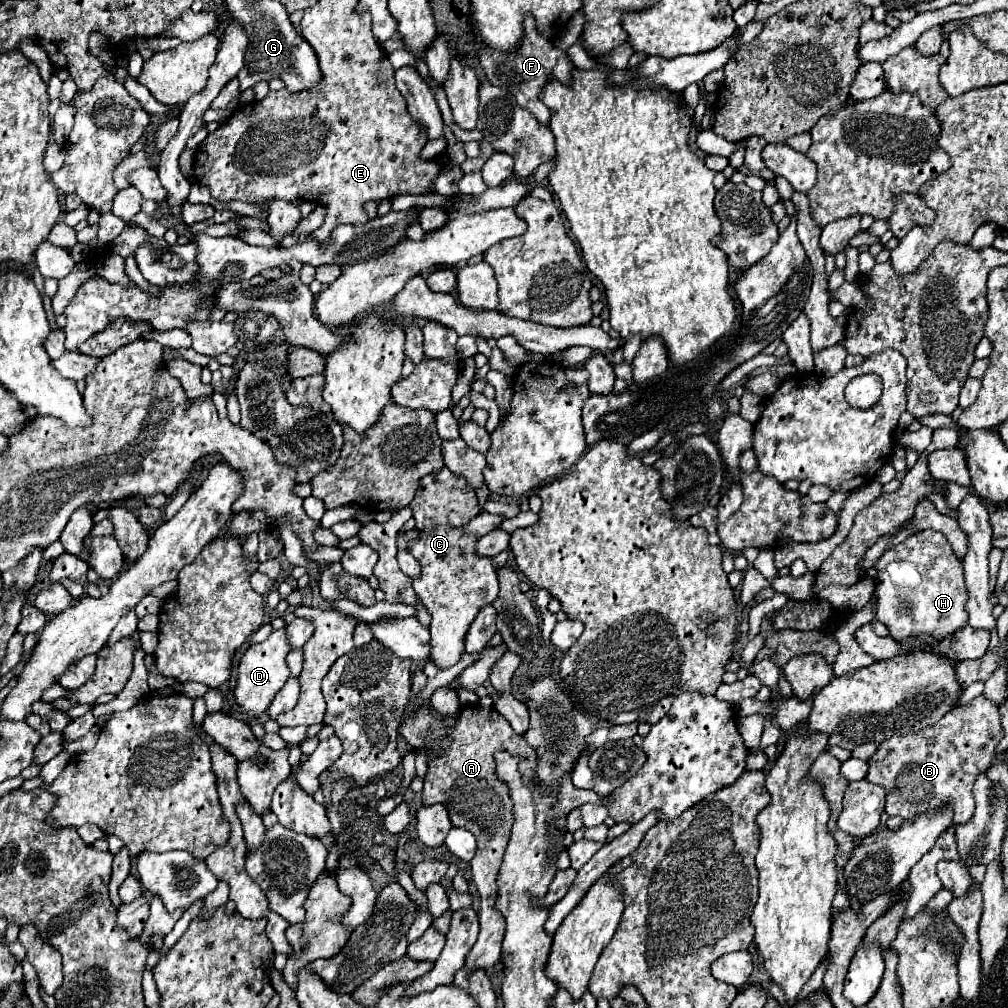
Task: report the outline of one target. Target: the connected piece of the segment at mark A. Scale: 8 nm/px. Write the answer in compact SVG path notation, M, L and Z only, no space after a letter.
M465 706L461 710L459 724L451 730L451 748L439 758L429 760L429 770L425 776L423 788L423 804L441 802L449 810L449 818L453 826L463 826L471 830L477 838L477 854L471 860L473 882L481 894L481 932L479 940L467 954L465 964L469 968L491 968L501 958L501 940L503 940L503 916L495 912L495 882L499 864L503 858L503 846L507 846L507 832L511 832L511 798L507 796L507 786L495 776L495 762L493 752L503 748L511 750L521 756L519 772L523 774L525 784L531 784L535 776L535 750L525 744L523 736L515 734L511 724L495 710L495 708L481 708L481 706Z

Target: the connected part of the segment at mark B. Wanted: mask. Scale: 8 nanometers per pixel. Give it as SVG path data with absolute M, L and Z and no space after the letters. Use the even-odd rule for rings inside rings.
M979 694L973 702L951 710L947 716L943 716L943 720L939 720L939 724L933 724L931 728L925 728L923 732L913 732L907 736L891 736L889 740L881 742L877 752L869 758L867 780L885 788L887 792L885 812L889 816L909 818L909 816L927 812L931 808L951 806L955 812L953 822L965 824L967 820L971 820L971 812L975 810L973 784L979 772L987 772L987 768L991 766L991 760L995 758L995 748L1001 738L1003 738L1003 728L1001 728L999 706L987 700L983 694Z

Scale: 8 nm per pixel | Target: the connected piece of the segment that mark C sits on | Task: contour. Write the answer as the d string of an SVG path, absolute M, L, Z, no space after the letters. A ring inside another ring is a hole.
M449 468L423 476L409 506L417 522L415 530L419 530L419 538L411 540L407 550L421 564L421 574L413 580L413 590L431 614L431 660L447 668L465 652L463 638L479 608L495 600L499 592L497 572L491 558L477 554L475 544L479 536L461 530L481 512L477 494L463 476L455 476Z

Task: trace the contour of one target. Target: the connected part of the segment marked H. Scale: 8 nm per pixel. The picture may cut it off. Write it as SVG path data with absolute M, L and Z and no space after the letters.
M921 530L905 542L889 548L875 564L875 620L889 628L893 640L905 638L935 638L943 640L947 634L967 624L965 604L969 600L963 562L955 556L951 544L941 532Z

